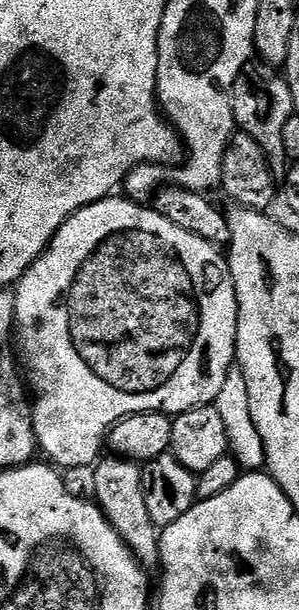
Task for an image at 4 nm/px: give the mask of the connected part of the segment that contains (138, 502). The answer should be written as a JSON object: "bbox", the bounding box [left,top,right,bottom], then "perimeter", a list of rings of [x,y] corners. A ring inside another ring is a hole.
{"bbox":[94,458,161,569],"perimeter":[[[100,458],[94,468],[94,471],[96,470],[94,502],[99,504],[103,516],[111,522],[113,529],[117,529],[125,545],[135,555],[135,560],[144,569],[158,568],[160,566],[159,537],[161,531],[153,525],[153,517],[149,517],[149,509],[145,506],[143,467],[134,459],[110,458]]]}

